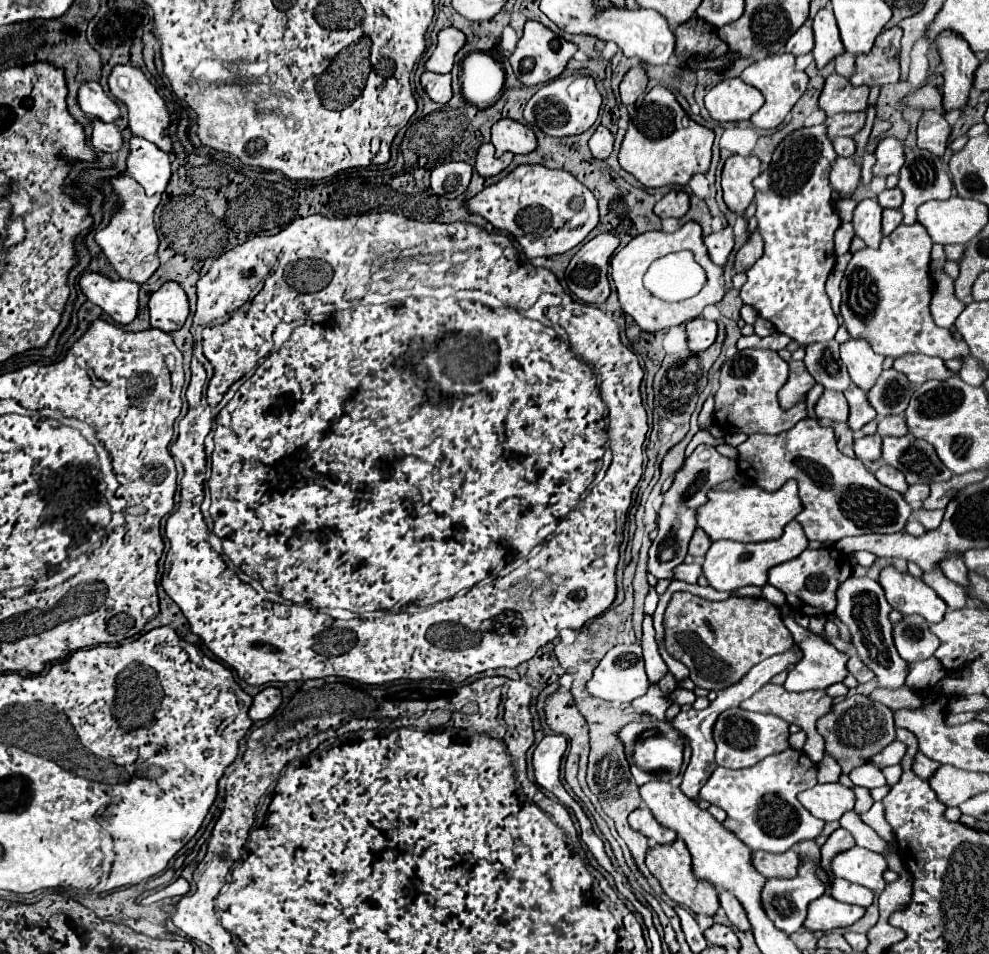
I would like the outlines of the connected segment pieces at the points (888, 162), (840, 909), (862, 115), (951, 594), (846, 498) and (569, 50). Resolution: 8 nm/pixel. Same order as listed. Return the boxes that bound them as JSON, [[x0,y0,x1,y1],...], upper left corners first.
[[872,138,902,178],[804,896,866,932],[826,112,866,136],[922,572,966,610],[738,418,912,542],[510,22,576,86]]

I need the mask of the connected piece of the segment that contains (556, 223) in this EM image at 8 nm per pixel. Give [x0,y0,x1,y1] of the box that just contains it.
[466,164,598,260]

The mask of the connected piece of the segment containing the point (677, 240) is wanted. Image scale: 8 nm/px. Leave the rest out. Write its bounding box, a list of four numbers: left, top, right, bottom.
[612,222,724,332]

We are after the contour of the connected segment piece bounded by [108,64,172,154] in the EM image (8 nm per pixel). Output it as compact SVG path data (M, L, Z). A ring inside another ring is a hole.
M116 64L116 66L112 66L112 72L108 76L108 88L110 88L110 94L126 106L130 130L134 134L146 138L148 142L154 142L158 148L162 148L164 152L170 154L172 152L172 142L170 142L168 134L166 134L168 122L170 122L170 114L166 110L164 100L158 96L156 88L146 80L146 76L134 66Z

